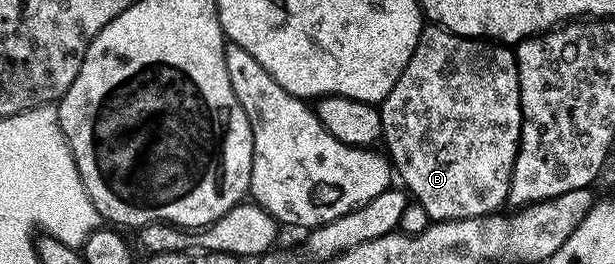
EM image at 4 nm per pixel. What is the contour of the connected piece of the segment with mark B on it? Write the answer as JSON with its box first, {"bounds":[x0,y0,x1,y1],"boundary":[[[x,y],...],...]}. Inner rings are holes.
{"bounds":[380,25,522,221],"boundary":[[[426,25],[422,36],[408,61],[400,81],[392,85],[392,93],[380,104],[382,113],[382,139],[393,170],[402,178],[401,186],[412,196],[413,202],[419,203],[428,213],[431,221],[440,219],[471,219],[481,215],[493,215],[507,206],[510,197],[510,178],[516,165],[518,143],[522,140],[522,102],[520,101],[520,81],[518,80],[518,56],[507,44],[489,39],[471,39],[469,35],[457,35],[446,27]]]}

